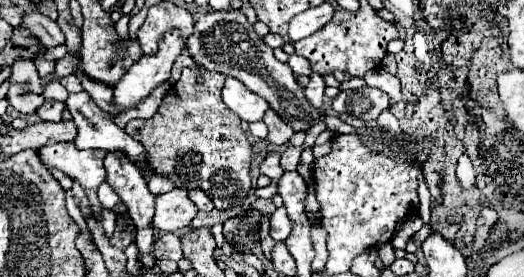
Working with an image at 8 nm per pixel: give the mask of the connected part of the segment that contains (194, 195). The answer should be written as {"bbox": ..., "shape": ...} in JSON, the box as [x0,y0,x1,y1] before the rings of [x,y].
{"bbox":[189,190,213,212],"shape":[[[191,190],[191,192],[189,192],[189,198],[193,200],[193,204],[195,204],[199,210],[203,210],[203,212],[211,212],[211,210],[213,210],[213,202],[207,198],[205,192],[201,192],[201,190]]]}

